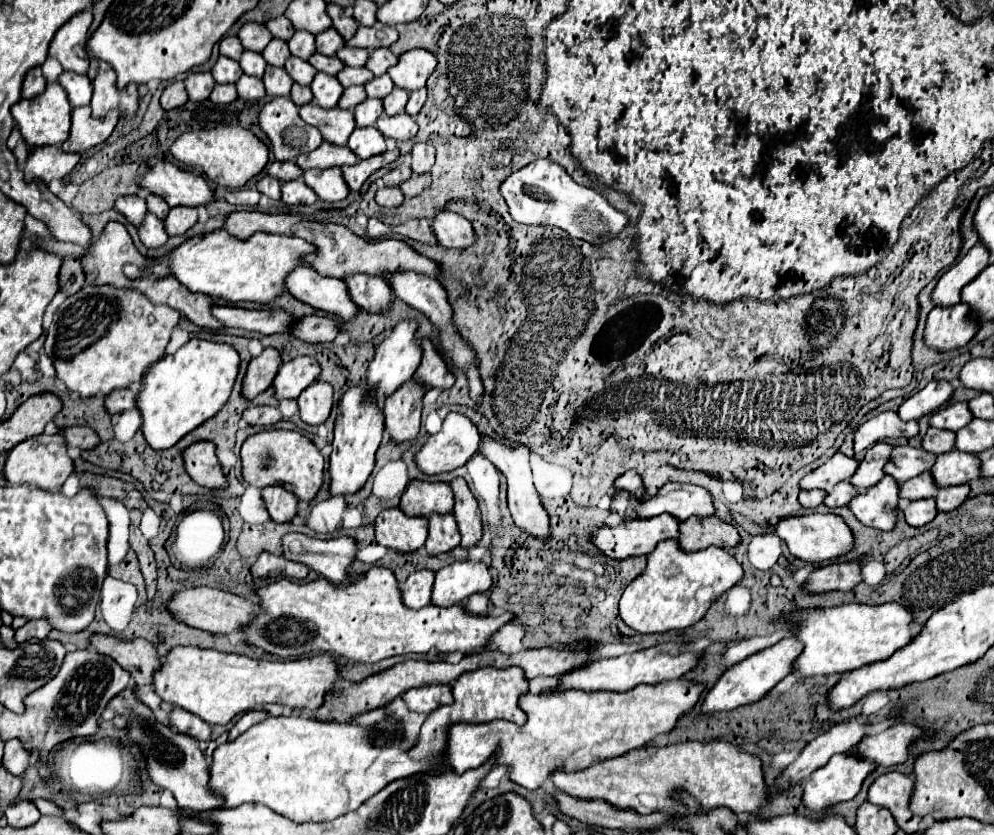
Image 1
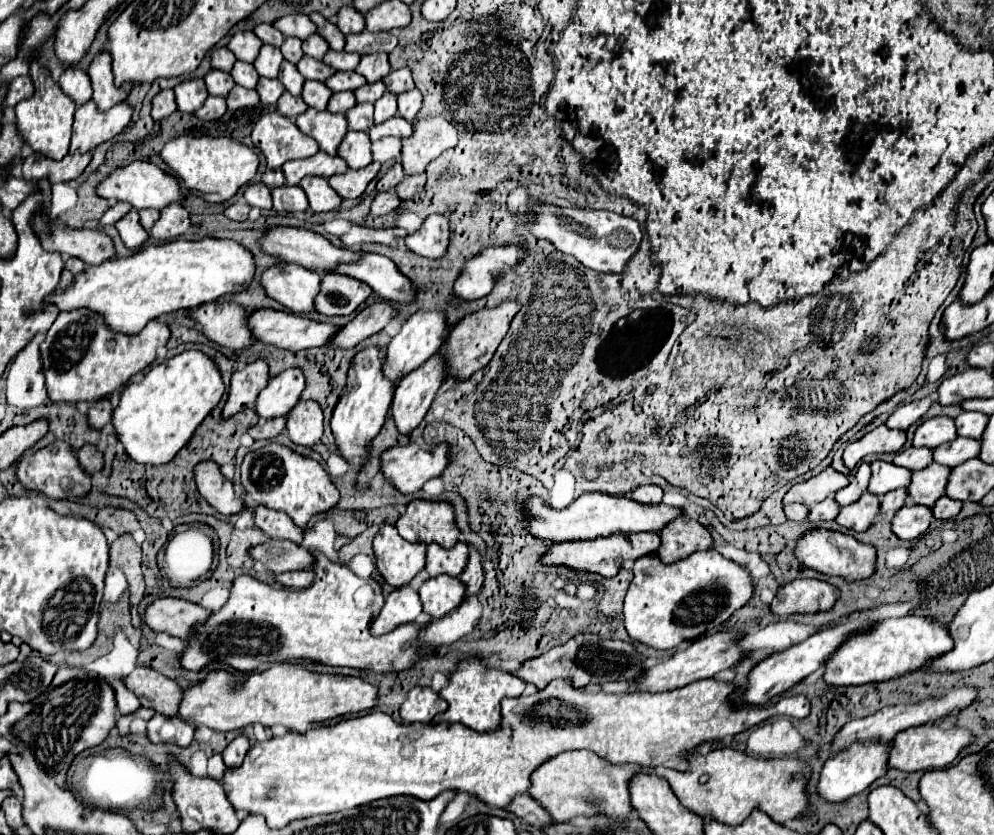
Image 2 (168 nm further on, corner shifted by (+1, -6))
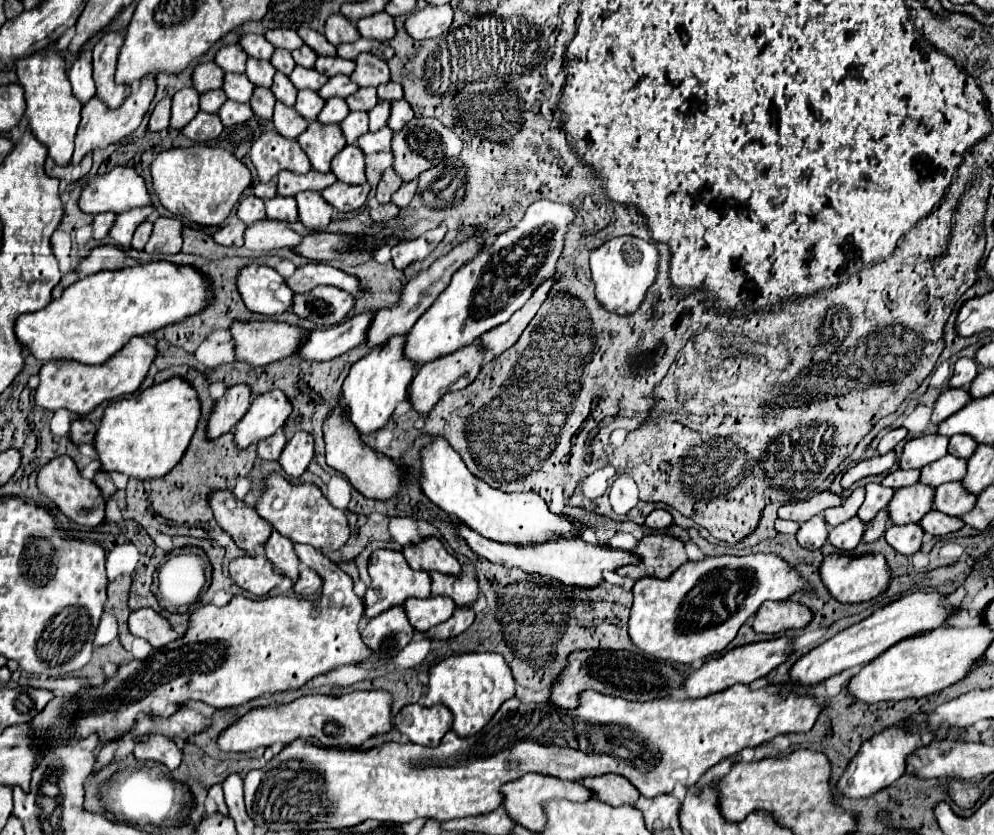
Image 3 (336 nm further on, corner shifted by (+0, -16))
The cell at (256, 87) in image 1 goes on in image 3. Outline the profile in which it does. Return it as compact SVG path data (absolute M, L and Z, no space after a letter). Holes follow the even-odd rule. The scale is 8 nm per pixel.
M227 100L217 116L221 118L223 126L235 126L235 124L241 124L241 122L247 122L251 116L253 116L253 110L249 108L249 104L239 104L239 102L233 102L233 100Z

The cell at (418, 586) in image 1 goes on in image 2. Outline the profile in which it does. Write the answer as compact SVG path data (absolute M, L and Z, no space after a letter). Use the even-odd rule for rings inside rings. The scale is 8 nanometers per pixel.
M402 586L386 596L380 616L372 622L372 634L386 634L398 624L414 622L422 614L420 596L412 586Z

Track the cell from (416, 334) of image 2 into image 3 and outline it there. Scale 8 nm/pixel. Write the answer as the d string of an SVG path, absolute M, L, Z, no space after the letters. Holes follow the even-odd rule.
M539 200L531 204L517 226L499 234L495 242L485 246L473 260L469 260L463 268L457 270L457 274L453 274L451 284L439 294L433 306L417 320L415 328L407 334L405 356L409 360L415 360L421 366L425 362L431 362L435 358L447 356L449 352L455 352L463 346L473 344L477 338L481 338L491 328L507 322L509 316L517 312L533 296L533 292L543 284L543 280L553 276L557 260L563 252L565 234L569 226L573 224L573 220L575 220L575 212L571 204L561 204L561 202L551 202L551 200Z

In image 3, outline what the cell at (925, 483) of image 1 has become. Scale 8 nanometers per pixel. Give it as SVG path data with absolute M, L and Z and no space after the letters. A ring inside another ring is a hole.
M881 510L867 526L865 526L865 532L863 532L863 542L875 542L877 538L883 536L883 532L887 530L887 524L889 524L889 516L887 516L887 510Z

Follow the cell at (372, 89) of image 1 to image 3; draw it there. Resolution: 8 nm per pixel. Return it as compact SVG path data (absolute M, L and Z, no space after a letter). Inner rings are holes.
M359 88L353 96L345 98L349 108L373 108L377 104L377 92L375 88Z

